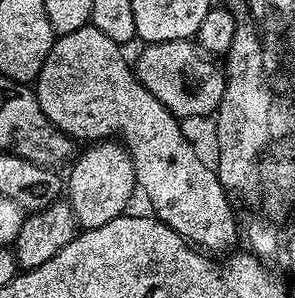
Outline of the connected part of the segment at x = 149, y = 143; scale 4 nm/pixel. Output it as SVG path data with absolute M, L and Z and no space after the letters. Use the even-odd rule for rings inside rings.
M89 25L82 29L74 29L74 33L66 33L59 36L53 42L50 53L46 57L46 61L42 65L40 74L36 76L34 80L34 90L36 92L36 100L38 105L42 105L42 113L46 113L46 117L50 117L50 121L58 128L62 129L62 133L66 133L72 140L80 141L80 139L88 139L86 141L99 141L99 140L111 140L113 137L118 137L119 142L124 144L132 155L133 165L136 168L136 181L139 190L144 190L144 195L148 198L148 203L151 214L155 218L160 219L166 225L170 225L170 229L174 229L179 233L181 237L187 239L194 247L203 249L208 253L228 253L233 250L232 247L236 243L236 215L232 212L232 203L230 200L229 192L225 191L224 186L221 185L220 179L216 176L215 170L211 166L207 167L204 164L204 159L198 152L192 148L190 140L184 136L184 131L180 128L181 120L177 116L173 115L170 108L166 105L162 105L162 101L158 101L158 97L154 97L154 93L150 93L141 85L139 79L136 78L135 70L124 60L121 44L115 43L106 37L105 33L102 33L94 27Z

